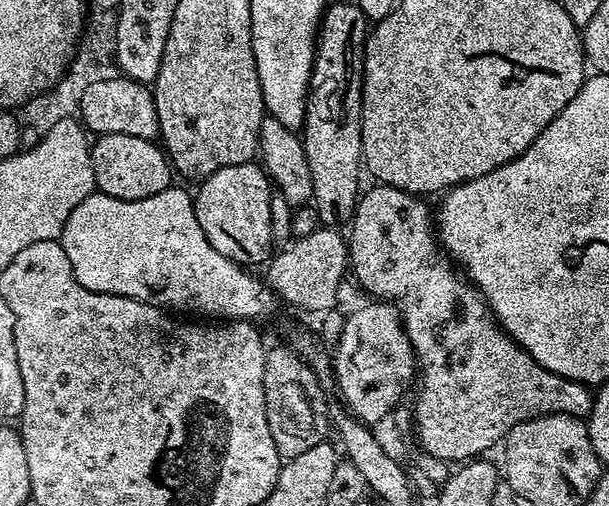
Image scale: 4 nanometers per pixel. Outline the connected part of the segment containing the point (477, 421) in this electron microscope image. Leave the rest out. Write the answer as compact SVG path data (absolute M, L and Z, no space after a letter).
M376 184L373 187L373 190L365 189L361 193L352 214L352 231L346 234L350 274L360 281L366 293L372 294L368 296L393 303L400 312L402 328L416 353L418 367L414 437L420 441L419 449L446 463L456 461L460 464L487 455L487 450L495 442L496 445L503 443L514 427L532 418L569 414L572 418L587 419L592 412L593 391L583 382L563 378L542 368L542 364L535 362L506 333L483 294L438 249L434 237L434 214L428 211L424 203L427 201L393 186Z

